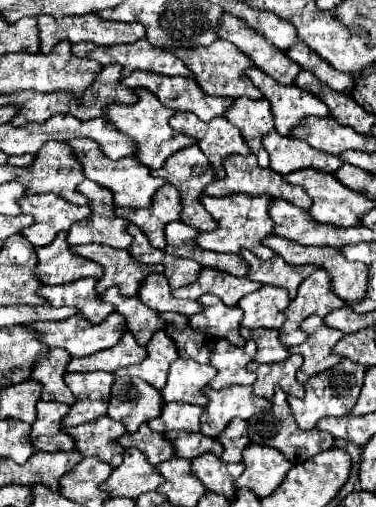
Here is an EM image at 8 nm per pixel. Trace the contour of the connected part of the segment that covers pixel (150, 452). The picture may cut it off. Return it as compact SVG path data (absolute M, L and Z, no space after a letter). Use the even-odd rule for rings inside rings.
M141 425L137 433L125 433L123 439L117 439L123 447L137 447L139 451L143 451L149 459L149 463L153 465L159 465L163 461L169 461L169 459L175 459L177 453L175 453L175 445L165 439L163 433L157 433L157 431L151 431L149 425Z

